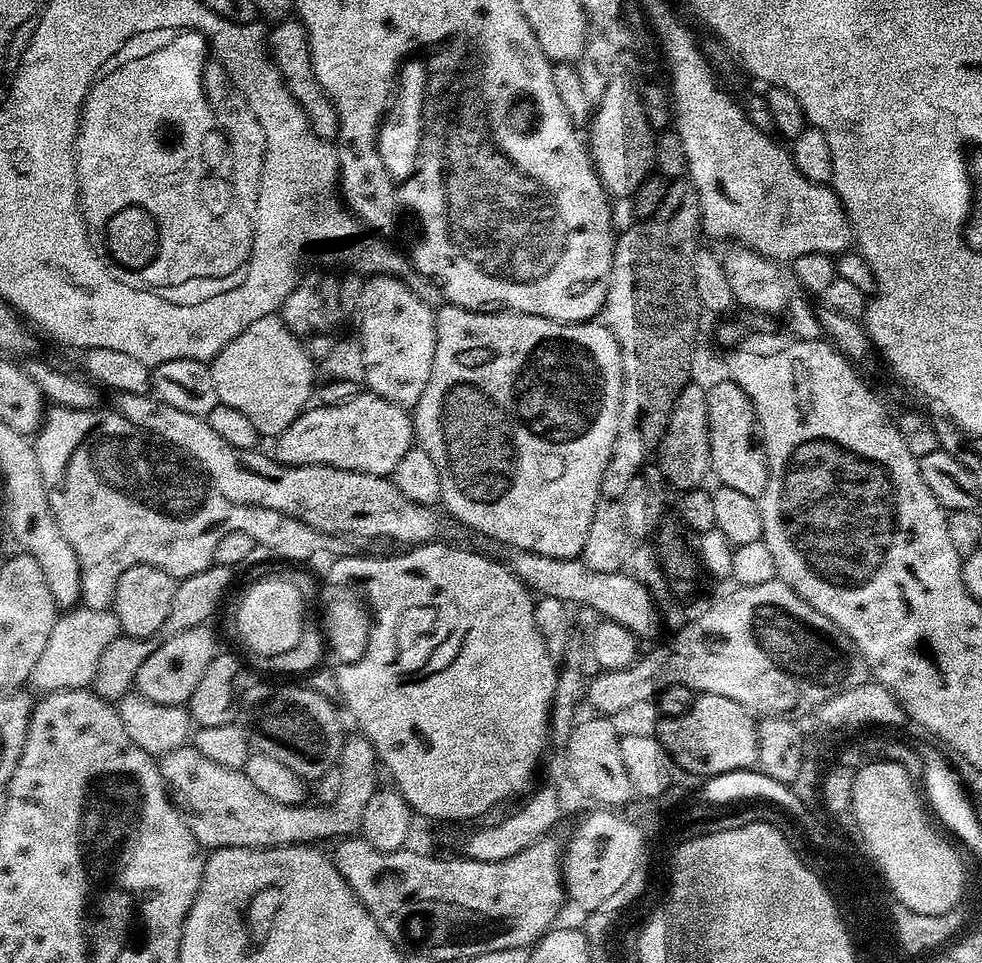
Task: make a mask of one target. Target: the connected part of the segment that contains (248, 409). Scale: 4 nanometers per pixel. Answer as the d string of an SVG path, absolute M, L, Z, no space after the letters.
M278 314L250 322L250 326L246 326L238 338L231 340L217 356L212 357L210 367L217 401L234 406L234 410L242 410L242 414L254 422L256 431L264 438L282 435L300 417L300 413L309 407L308 399L314 396L314 361L305 348L305 341L286 330Z

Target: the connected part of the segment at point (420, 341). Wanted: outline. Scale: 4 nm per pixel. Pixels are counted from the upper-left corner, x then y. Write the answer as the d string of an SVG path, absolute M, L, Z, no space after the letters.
M372 274L364 280L364 289L360 295L358 323L362 342L362 362L366 366L364 384L367 391L399 404L401 408L415 409L417 402L422 398L422 390L426 390L426 382L434 366L434 350L436 349L434 309L426 306L426 302L422 302L422 298L418 298L418 294L414 294L410 286L406 286L406 282L402 282L396 276Z

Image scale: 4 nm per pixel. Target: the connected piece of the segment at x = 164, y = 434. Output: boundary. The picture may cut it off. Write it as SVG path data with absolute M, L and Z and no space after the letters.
M117 392L114 399L116 399L115 411L119 412L122 418L126 418L126 422L182 450L208 475L208 479L216 487L218 494L222 494L222 498L230 502L243 504L252 510L268 508L272 513L281 512L287 516L293 516L306 522L306 526L314 526L328 538L357 536L360 540L393 540L396 544L404 544L400 546L419 546L435 541L437 538L447 537L444 535L448 532L449 521L431 504L410 502L406 494L402 494L402 490L398 490L398 486L393 484L387 476L362 474L354 470L331 468L325 464L303 464L302 466L280 464L269 453L267 456L256 448L233 446L215 432L214 426L210 426L210 422L205 417L186 414L148 392L142 394Z

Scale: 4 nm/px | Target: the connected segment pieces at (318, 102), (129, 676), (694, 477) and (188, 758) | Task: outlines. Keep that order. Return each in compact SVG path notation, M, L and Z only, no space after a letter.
M284 18L281 20L284 21L274 25L267 33L268 55L271 56L278 74L284 80L285 88L288 89L289 94L295 98L300 109L306 114L312 132L318 134L318 138L323 140L335 141L340 129L340 119L336 113L336 107L332 105L332 100L322 90L322 86L312 69L306 30L299 19Z
M213 564L211 568L202 570L198 574L183 577L176 585L174 606L166 622L162 622L162 626L154 630L154 634L149 636L122 634L114 638L114 642L110 642L106 650L102 650L102 658L98 658L98 668L90 685L91 691L109 702L119 702L125 695L131 693L136 682L138 666L142 666L142 662L146 662L146 658L150 658L150 654L154 654L154 650L158 650L158 646L162 646L166 638L174 638L174 634L182 634L182 630L190 630L194 626L208 624L211 621L210 618L215 614L224 591L232 584L232 576L234 576L233 569Z
M687 383L678 394L668 419L668 429L658 449L658 465L663 473L663 479L672 483L679 490L701 487L705 483L704 475L710 472L710 457L708 455L708 394L705 388L694 383Z
M355 735L341 743L338 767L342 773L342 790L332 804L274 802L274 798L266 798L266 794L246 778L243 770L218 766L218 762L202 758L202 754L191 746L161 755L158 763L172 803L180 809L197 844L205 849L279 848L281 844L312 846L320 842L316 840L355 837L360 831L366 802L370 802L370 794L376 792L376 751L367 736Z

